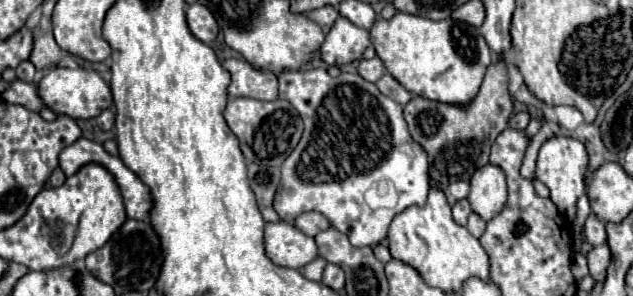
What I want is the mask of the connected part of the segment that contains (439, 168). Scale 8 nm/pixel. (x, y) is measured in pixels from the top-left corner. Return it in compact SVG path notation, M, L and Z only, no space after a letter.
M497 59L485 73L479 93L467 107L431 101L425 97L413 97L405 105L405 121L409 123L411 137L423 145L429 155L429 177L433 185L445 189L453 181L469 181L471 175L489 163L489 147L499 131L499 115L511 115L513 99L509 93L509 73L505 59Z

